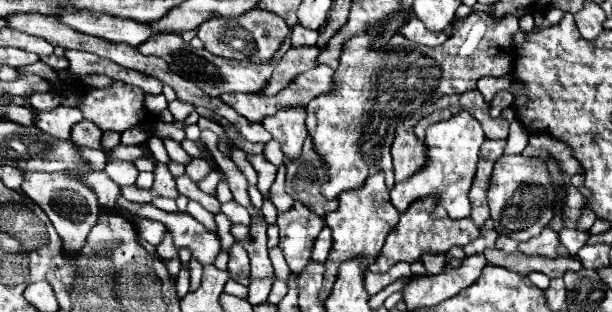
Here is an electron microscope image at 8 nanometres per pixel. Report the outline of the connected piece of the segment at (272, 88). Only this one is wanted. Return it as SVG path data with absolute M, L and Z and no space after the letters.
M290 47L282 55L282 59L278 61L278 67L272 73L272 81L268 83L268 89L264 89L264 95L276 95L286 85L290 85L298 75L302 75L304 71L308 71L316 65L318 65L316 47L312 47L312 49L308 49L308 47L300 47L300 49Z

